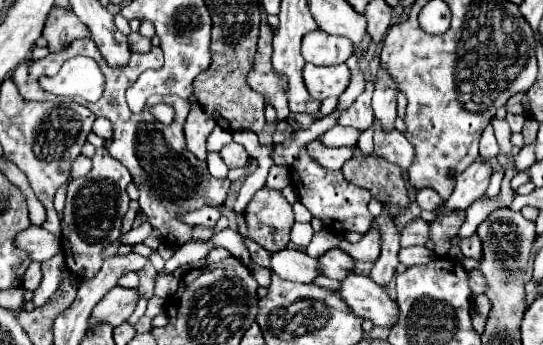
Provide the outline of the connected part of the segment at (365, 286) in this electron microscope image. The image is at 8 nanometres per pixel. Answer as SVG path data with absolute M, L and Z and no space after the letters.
M350 274L342 282L340 296L356 316L372 320L374 326L380 328L396 326L396 318L400 314L396 302L392 302L386 290L376 286L376 282L372 282L368 276Z

